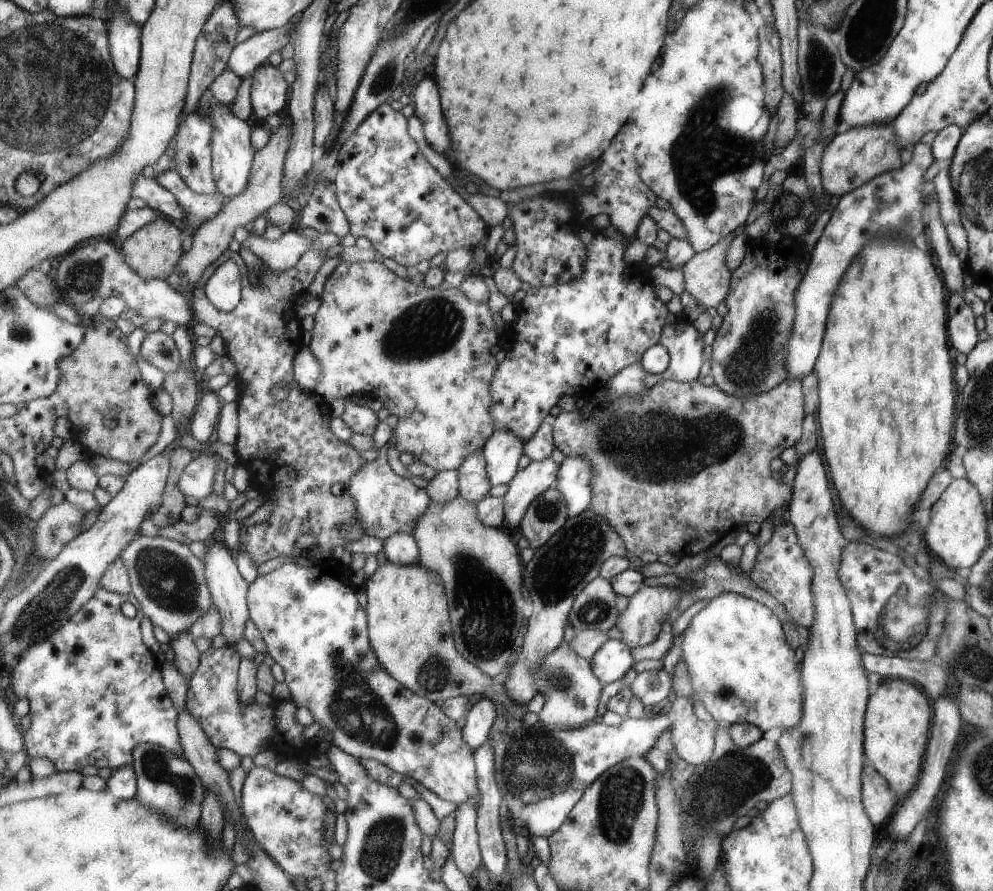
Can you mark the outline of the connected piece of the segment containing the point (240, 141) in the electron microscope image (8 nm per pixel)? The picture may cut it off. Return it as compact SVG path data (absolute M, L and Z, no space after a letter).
M213 100L211 106L212 115L216 124L216 131L213 139L212 165L214 168L214 177L218 190L230 199L239 196L248 185L249 177L254 165L256 155L255 147L252 143L253 127L247 124L247 121L239 120L229 110L228 106Z

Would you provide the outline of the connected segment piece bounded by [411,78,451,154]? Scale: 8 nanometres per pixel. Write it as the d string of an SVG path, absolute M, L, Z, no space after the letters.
M431 78L420 81L412 89L411 100L415 114L423 121L424 131L431 146L441 154L447 154L447 150L451 148L451 138L437 82Z

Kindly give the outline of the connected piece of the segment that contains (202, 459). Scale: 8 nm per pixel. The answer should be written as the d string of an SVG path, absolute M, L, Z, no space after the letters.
M197 453L180 476L180 487L185 496L207 498L213 492L215 476L219 472L219 455Z

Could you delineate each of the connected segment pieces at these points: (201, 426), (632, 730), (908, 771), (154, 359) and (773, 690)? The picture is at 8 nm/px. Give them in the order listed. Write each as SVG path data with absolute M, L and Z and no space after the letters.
M207 391L196 406L196 412L192 415L192 423L189 432L200 444L207 442L216 432L221 416L221 398L216 391Z
M498 714L494 725L490 730L490 745L495 751L496 777L504 796L504 808L512 817L512 824L521 829L526 826L529 840L536 836L549 838L566 822L573 807L582 799L584 792L597 780L606 770L614 767L617 763L629 757L641 756L649 748L654 746L659 734L666 731L671 724L669 714L649 718L647 715L641 718L626 717L618 725L607 725L603 721L589 723L586 727L567 727L557 730L549 726L539 728L539 732L523 732L524 727L517 729L507 740L505 726L509 720Z
M881 679L875 694L871 694L867 703L865 716L865 738L862 740L862 748L865 750L864 761L881 775L889 784L890 791L898 798L905 796L917 782L917 766L921 768L921 758L927 740L927 728L929 728L929 702L927 696L915 688L913 683L903 679Z
M160 329L149 333L141 344L141 355L160 371L174 373L181 364L181 352L173 336Z
M721 593L718 597L709 599L707 605L697 612L683 629L683 640L680 644L681 660L686 664L688 678L691 682L693 692L690 694L693 700L699 700L705 710L711 715L712 723L730 725L733 723L747 723L756 726L762 733L771 728L780 728L782 731L789 731L795 727L802 718L802 704L804 698L804 686L802 680L802 666L795 661L794 650L787 645L783 635L782 621L767 605L759 601L735 594Z

